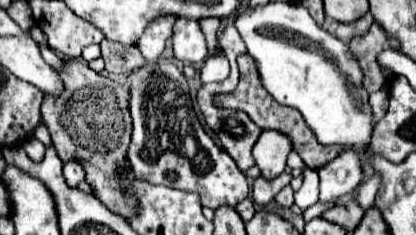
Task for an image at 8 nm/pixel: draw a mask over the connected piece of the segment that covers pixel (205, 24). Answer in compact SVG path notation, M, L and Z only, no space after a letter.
M208 18L208 20L200 20L200 24L202 24L202 30L204 30L204 36L206 37L209 56L212 56L212 54L220 54L222 50L218 46L217 38L220 20L218 18Z

